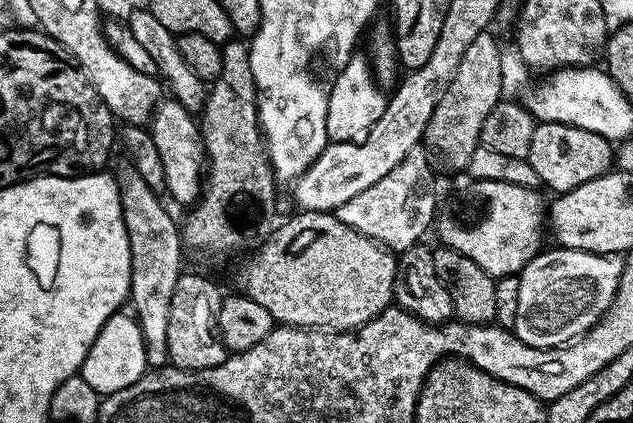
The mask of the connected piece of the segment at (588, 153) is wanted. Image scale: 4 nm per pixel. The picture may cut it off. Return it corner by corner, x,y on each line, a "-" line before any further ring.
541,122
531,139
528,160
542,184
546,187
549,185
553,192
564,192
579,188
579,184
587,184
587,180
595,180
606,173
614,165
615,150
609,139
595,132
587,132
587,128
575,128
558,122

